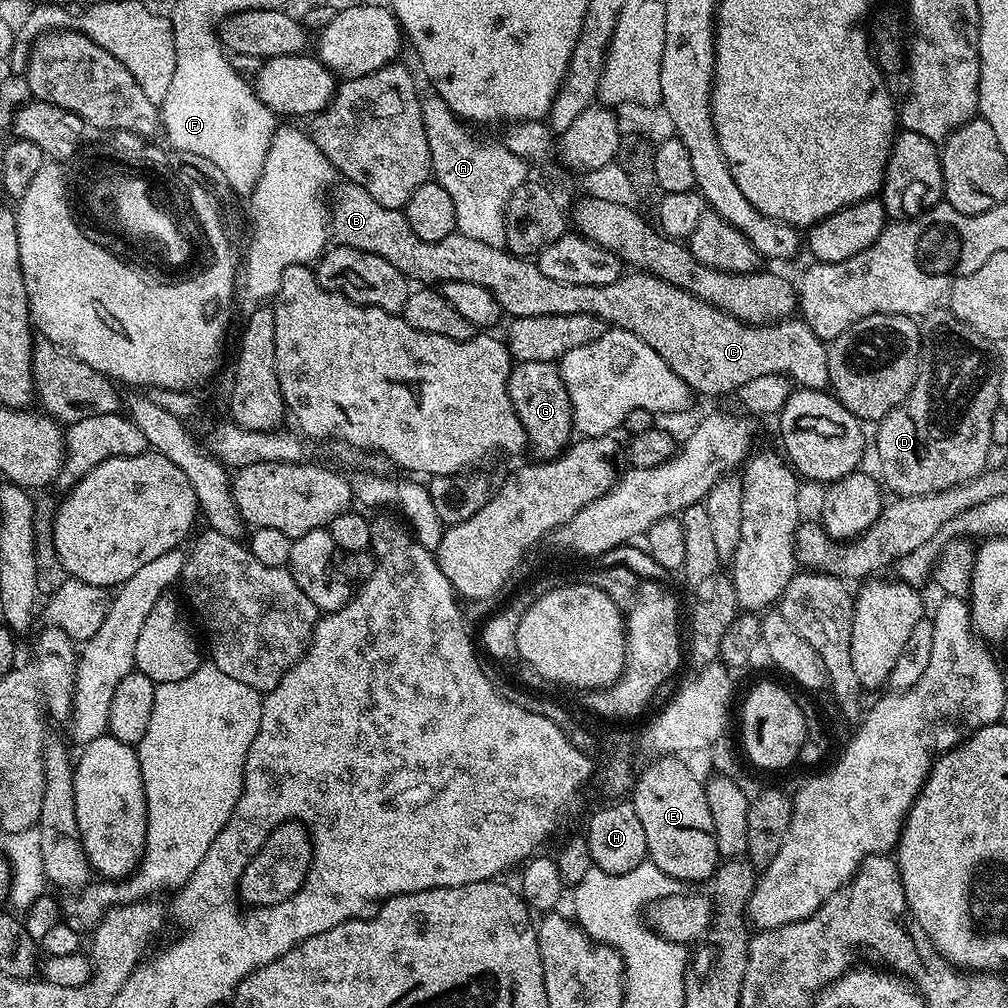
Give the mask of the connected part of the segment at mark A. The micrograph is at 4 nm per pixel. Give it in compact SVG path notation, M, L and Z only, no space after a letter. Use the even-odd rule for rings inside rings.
M429 95L429 100L423 101L424 125L426 126L426 142L430 146L430 162L432 163L431 175L436 183L446 190L448 200L454 202L454 214L456 215L456 232L462 236L469 236L478 242L486 242L486 246L504 248L508 242L508 230L506 227L506 213L508 203L518 190L529 179L529 161L523 160L518 154L508 149L507 143L487 144L484 140L475 140L468 133L469 125L460 117L455 116L446 106L446 102L439 96Z

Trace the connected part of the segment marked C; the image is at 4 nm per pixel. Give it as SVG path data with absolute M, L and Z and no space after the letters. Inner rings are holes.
M506 250L506 260L502 264L506 270L500 274L502 280L508 284L514 302L516 302L516 317L518 316L545 316L546 314L590 314L603 320L605 325L614 328L625 328L628 332L633 332L638 338L642 338L642 342L646 342L646 346L650 346L659 354L665 362L674 370L674 374L678 374L678 378L682 378L682 382L686 382L693 393L704 396L724 396L727 392L732 394L739 393L742 386L746 386L746 382L754 382L754 378L762 378L766 374L774 374L775 376L787 376L789 380L795 382L801 388L819 388L821 390L829 387L828 383L828 344L818 334L814 334L814 330L810 330L810 326L806 326L803 319L789 318L781 320L775 324L765 324L757 326L755 324L746 324L742 320L735 320L729 316L727 312L723 312L721 308L714 307L713 304L707 304L706 301L700 300L696 296L691 296L686 290L682 290L678 286L674 286L670 282L666 282L662 278L652 276L648 272L639 270L629 271L614 282L603 284L602 286L594 286L593 284L575 284L574 282L558 282L554 278L546 278L546 274L542 274L539 263L533 262L531 259L522 256L513 256L511 251Z

